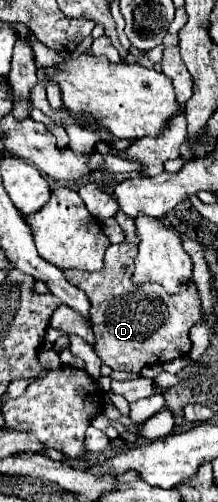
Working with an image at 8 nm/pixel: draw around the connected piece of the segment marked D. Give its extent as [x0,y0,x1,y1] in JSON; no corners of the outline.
[65,242,201,374]

